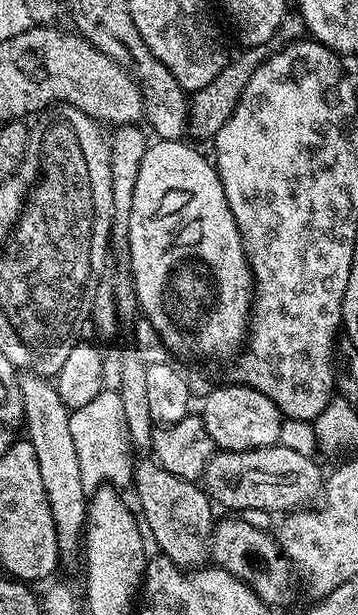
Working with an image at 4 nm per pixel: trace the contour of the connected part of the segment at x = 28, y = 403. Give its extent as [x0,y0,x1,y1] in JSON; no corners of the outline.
[20,373,88,568]

